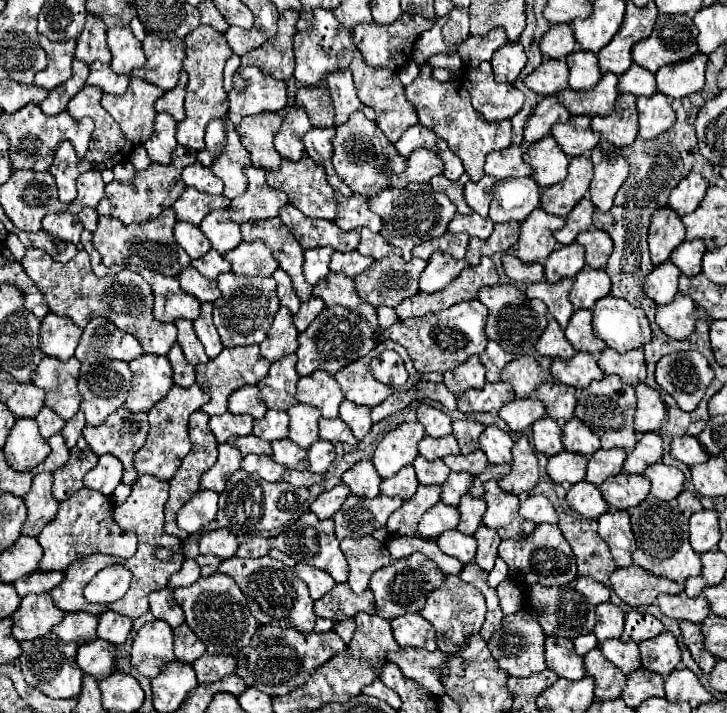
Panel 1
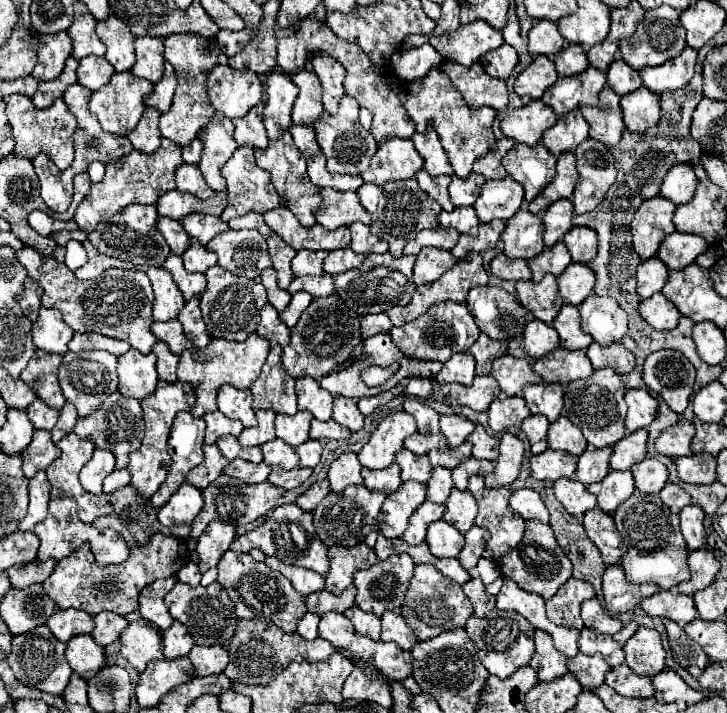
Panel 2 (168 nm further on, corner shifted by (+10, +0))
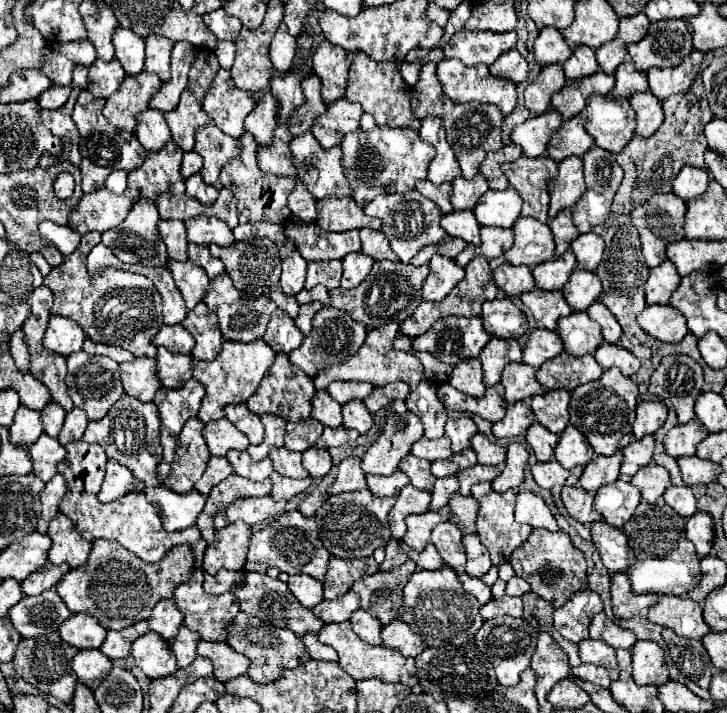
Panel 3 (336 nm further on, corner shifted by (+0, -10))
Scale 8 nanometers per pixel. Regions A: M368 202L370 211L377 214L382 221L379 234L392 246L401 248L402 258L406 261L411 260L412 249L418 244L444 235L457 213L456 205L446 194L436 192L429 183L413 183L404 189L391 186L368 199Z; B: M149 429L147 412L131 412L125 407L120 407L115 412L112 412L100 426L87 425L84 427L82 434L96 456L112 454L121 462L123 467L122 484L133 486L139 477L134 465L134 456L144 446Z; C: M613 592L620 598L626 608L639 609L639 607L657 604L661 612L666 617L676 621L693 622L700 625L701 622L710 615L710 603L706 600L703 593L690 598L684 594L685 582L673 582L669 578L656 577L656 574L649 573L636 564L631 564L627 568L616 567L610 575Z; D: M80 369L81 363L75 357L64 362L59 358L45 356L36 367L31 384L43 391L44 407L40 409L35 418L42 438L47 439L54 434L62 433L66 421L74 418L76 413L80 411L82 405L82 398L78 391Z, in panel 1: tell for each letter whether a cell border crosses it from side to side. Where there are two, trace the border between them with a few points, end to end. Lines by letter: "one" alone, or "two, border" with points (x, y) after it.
A: one
B: one
C: two, border (683, 592), (676, 594), (660, 593), (656, 598), (656, 603)
D: two, border (44, 406), (46, 405), (67, 420)

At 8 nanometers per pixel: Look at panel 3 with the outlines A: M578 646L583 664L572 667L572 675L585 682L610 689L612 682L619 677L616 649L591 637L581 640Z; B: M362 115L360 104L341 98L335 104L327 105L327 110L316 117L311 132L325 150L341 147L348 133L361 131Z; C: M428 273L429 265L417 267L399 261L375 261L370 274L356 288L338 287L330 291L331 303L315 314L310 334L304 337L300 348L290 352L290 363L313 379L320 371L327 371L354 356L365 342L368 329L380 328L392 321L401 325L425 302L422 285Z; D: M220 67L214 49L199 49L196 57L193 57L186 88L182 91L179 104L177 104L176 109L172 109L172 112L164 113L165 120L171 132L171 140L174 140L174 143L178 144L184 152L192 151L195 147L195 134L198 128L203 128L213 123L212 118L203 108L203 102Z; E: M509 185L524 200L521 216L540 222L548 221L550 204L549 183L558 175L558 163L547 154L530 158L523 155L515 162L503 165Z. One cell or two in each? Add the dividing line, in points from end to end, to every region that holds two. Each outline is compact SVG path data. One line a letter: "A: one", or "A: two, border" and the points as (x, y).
A: two, border (583, 663), (593, 663), (618, 670)
B: one
C: two, border (329, 306), (332, 305), (343, 309), (356, 321), (363, 323), (368, 328)
D: one
E: one

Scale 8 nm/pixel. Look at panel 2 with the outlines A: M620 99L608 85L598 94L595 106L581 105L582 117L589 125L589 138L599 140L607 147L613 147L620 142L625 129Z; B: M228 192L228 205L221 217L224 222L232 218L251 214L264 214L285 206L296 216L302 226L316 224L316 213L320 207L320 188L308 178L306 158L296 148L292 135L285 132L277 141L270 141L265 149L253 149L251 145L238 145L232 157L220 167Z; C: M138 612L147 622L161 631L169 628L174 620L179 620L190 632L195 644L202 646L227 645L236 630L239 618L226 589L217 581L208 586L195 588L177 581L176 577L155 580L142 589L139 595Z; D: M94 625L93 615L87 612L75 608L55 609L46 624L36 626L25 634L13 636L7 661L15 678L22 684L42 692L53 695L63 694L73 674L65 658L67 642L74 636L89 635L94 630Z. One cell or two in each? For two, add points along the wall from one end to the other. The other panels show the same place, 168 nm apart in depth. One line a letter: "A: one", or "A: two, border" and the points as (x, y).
A: one
B: two, border (254, 149), (254, 159), (270, 175), (271, 183), (276, 190), (281, 205)
C: two, border (176, 580), (163, 596), (163, 602), (174, 619)
D: two, border (46, 623), (51, 632), (66, 643)

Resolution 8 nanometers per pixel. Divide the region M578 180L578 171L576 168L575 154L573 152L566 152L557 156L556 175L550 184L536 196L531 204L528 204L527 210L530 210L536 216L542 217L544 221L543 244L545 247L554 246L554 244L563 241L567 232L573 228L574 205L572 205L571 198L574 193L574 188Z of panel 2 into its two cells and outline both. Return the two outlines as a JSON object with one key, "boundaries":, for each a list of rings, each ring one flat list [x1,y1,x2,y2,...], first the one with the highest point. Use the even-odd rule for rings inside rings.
{"boundaries":[[[573,152,560,154,560,156,557,156,556,175,552,182,546,185,546,188,536,196,531,204,526,206,527,210,542,217,548,207,557,200,572,198,577,180,578,171,575,154]],[[562,199,554,202,546,213,542,215,544,221,543,244,545,247,554,246,554,244,563,241,567,232,573,228,574,205,571,199]]]}

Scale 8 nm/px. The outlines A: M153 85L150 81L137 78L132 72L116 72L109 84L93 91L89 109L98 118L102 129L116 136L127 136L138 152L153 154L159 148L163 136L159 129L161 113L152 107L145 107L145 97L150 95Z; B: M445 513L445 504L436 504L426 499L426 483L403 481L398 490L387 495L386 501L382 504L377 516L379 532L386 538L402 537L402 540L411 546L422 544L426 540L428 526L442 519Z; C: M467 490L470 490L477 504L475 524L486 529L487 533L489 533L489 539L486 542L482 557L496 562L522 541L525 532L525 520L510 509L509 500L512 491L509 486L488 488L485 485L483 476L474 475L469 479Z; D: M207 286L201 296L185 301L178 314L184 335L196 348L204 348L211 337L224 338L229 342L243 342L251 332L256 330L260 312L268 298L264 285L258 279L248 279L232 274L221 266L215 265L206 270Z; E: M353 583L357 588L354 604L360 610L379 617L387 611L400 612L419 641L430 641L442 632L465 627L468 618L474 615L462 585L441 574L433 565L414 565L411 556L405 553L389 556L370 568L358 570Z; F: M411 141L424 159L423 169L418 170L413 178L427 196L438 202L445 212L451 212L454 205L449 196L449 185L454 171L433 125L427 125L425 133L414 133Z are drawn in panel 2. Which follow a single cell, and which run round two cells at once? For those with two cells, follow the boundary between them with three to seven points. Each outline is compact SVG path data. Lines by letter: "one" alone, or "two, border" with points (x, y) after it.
A: two, border (145, 107), (136, 125), (125, 135)
B: two, border (427, 499), (409, 516), (405, 530), (401, 534), (402, 536)
C: one
D: two, border (199, 297), (200, 313), (205, 327), (211, 336)
E: two, border (415, 565), (407, 581), (404, 599), (399, 607), (400, 611)
F: two, border (423, 169), (432, 175), (447, 174), (451, 176)

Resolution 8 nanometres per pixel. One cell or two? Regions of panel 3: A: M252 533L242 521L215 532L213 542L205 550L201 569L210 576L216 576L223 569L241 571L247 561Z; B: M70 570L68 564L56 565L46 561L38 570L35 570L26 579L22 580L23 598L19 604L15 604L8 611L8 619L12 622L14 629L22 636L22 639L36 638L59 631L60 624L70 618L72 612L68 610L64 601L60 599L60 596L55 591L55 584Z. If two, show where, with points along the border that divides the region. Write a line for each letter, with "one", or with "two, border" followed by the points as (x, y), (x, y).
A: one
B: two, border (54, 589), (46, 589), (31, 596), (23, 595)

